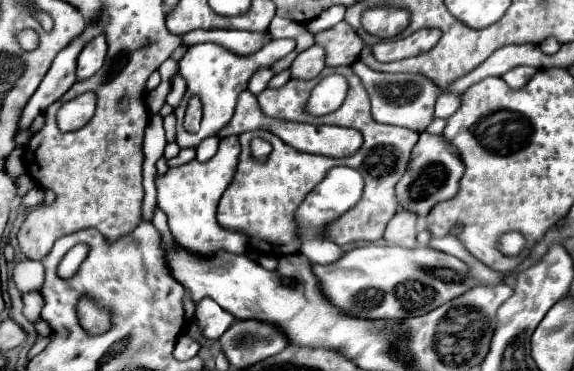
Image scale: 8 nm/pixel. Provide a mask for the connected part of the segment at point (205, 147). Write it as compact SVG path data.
M215 135L204 139L196 148L196 159L200 162L205 162L213 157L219 146L220 138Z

